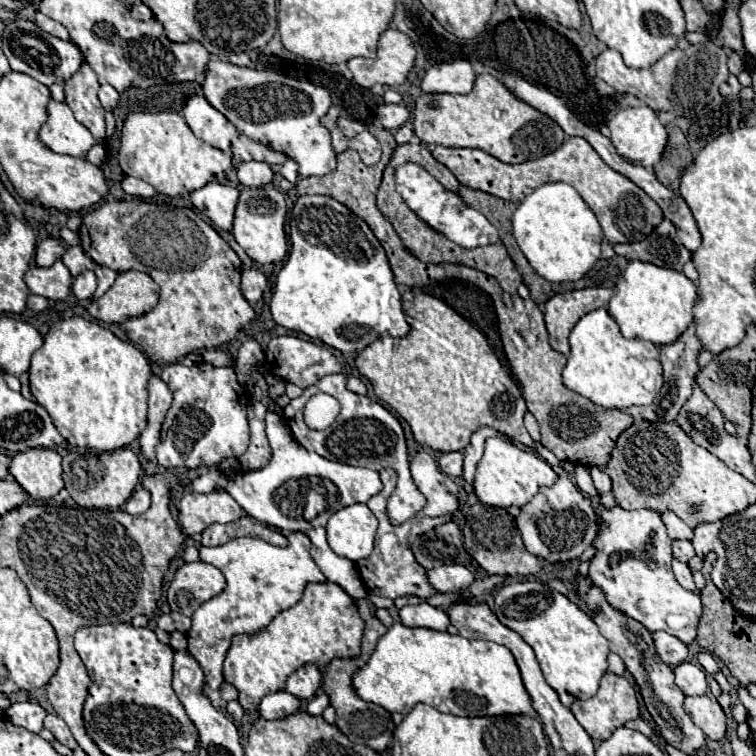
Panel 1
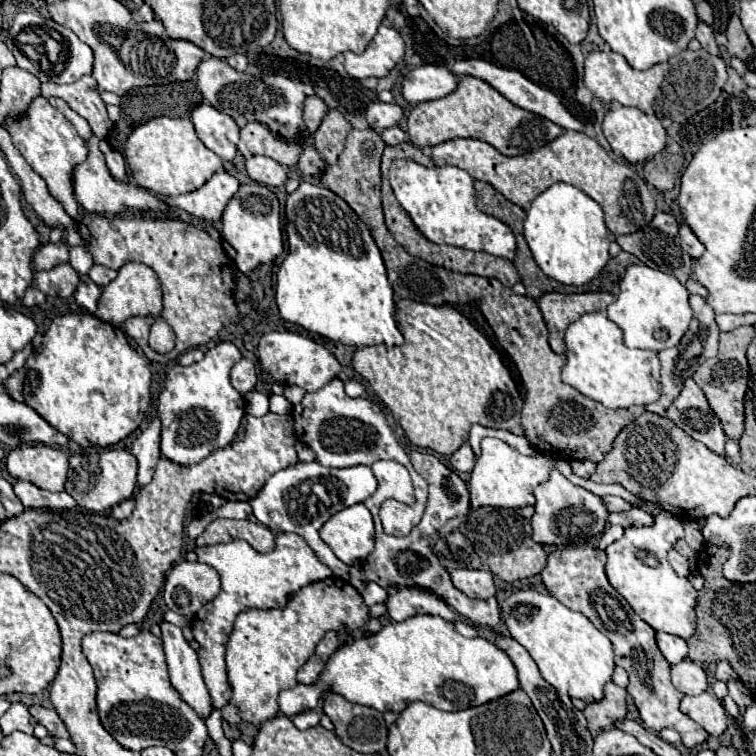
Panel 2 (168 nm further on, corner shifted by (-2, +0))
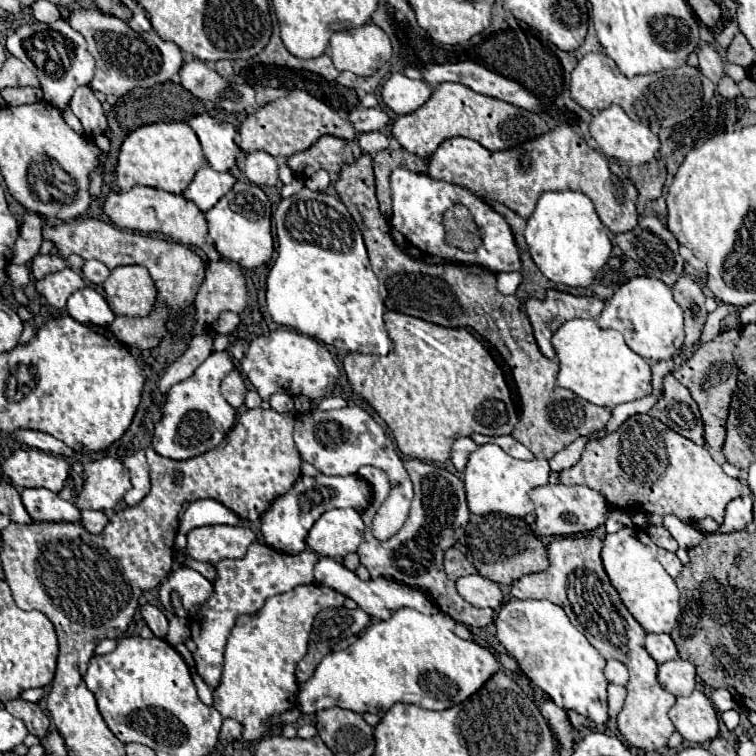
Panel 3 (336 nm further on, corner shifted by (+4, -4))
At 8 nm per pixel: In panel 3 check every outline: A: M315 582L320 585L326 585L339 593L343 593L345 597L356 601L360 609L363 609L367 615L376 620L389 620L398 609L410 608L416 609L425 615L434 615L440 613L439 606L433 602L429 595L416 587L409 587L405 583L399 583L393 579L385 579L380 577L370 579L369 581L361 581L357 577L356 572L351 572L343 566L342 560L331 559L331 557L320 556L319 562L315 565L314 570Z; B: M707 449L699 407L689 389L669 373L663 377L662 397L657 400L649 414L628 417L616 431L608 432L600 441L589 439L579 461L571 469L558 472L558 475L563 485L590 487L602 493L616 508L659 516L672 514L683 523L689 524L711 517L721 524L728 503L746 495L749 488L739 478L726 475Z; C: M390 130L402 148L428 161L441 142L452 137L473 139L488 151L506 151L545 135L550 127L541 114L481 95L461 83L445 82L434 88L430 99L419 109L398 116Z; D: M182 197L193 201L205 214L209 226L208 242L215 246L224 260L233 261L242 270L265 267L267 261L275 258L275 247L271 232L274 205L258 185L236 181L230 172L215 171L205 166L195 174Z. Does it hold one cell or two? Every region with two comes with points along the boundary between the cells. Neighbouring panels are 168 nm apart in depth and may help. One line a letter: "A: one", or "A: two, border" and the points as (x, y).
A: one
B: two, border (647, 414), (658, 418), (672, 430), (689, 438), (696, 444), (705, 446)
C: one
D: two, border (237, 181), (221, 198), (204, 213)

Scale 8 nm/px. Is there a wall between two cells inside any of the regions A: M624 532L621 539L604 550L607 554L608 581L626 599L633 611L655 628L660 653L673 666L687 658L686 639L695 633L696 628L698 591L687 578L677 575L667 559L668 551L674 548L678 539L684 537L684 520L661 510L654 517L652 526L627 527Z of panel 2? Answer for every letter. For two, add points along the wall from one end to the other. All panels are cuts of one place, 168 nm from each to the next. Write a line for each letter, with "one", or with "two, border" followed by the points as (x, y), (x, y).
A: two, border (656, 632), (663, 631), (677, 634), (685, 640)

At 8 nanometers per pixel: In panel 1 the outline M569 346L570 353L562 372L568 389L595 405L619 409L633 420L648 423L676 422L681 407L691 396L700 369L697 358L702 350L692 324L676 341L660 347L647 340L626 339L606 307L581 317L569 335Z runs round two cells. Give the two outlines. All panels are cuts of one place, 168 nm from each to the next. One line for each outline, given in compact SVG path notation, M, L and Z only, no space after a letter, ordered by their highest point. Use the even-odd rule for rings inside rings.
M606 307L581 317L569 335L569 346L563 383L595 405L626 412L633 405L651 405L661 391L664 371L659 347L647 340L626 339Z
M689 325L689 328L682 333L681 336L673 343L662 345L659 347L660 361L664 371L664 383L661 386L657 397L651 405L635 406L626 409L628 415L633 417L633 420L645 420L648 423L672 423L676 422L676 417L681 411L681 407L685 405L691 396L693 384L696 380L700 367L697 364L697 358L702 350L701 343L695 334L695 326Z

